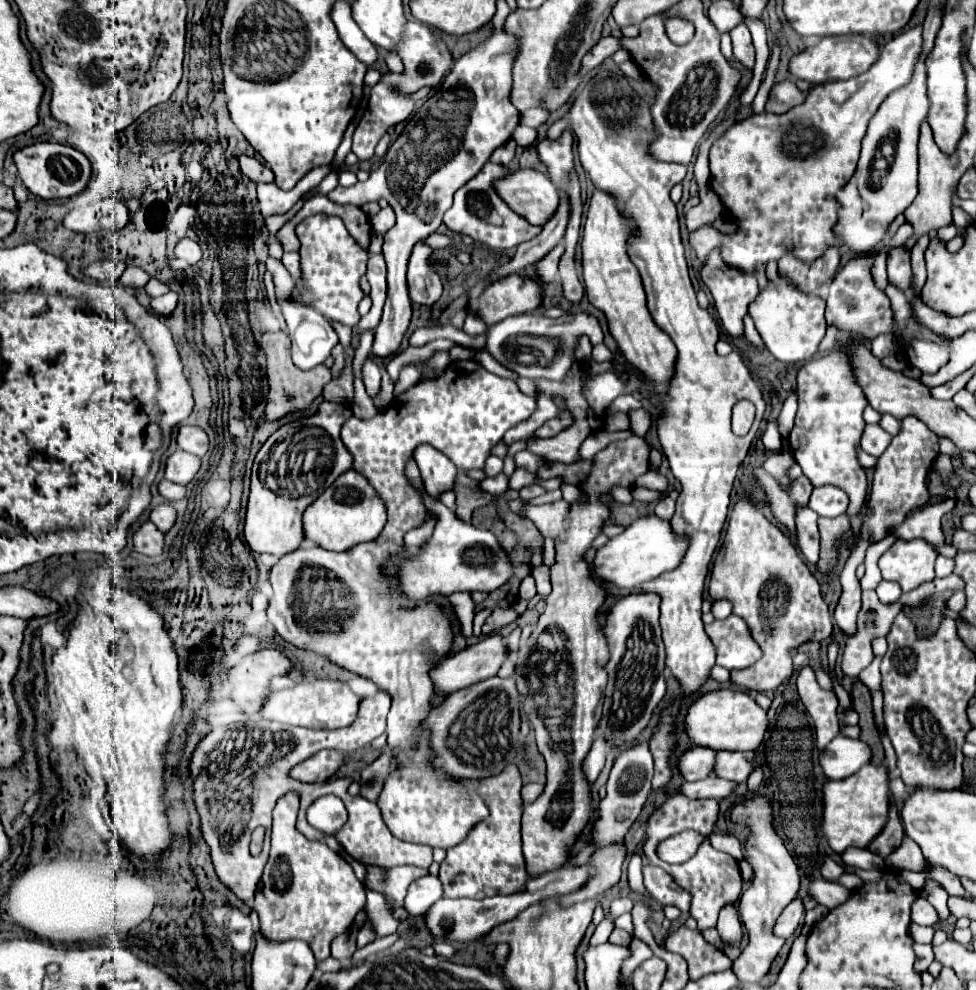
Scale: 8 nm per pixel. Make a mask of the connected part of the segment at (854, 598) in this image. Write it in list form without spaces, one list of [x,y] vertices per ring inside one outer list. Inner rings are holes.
[[[858,542],[856,548],[850,552],[850,558],[846,560],[842,572],[840,572],[840,584],[842,584],[842,598],[834,610],[834,622],[846,632],[854,632],[856,614],[860,608],[860,582],[856,578],[856,568],[864,562],[864,552],[868,548],[868,542]]]

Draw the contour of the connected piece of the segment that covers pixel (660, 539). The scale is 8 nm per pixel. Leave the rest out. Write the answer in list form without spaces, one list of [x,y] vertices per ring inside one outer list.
[[[650,516],[650,518],[640,518],[636,520],[632,526],[628,526],[620,536],[608,540],[602,548],[596,550],[596,556],[594,556],[594,562],[590,564],[590,576],[594,580],[600,580],[600,582],[608,582],[612,586],[616,586],[618,590],[622,592],[632,592],[638,584],[646,582],[646,580],[652,580],[654,576],[660,576],[662,572],[668,572],[668,570],[674,570],[676,564],[680,562],[682,554],[686,552],[686,540],[680,540],[672,528],[670,528],[670,522],[666,520],[660,520],[656,516]]]

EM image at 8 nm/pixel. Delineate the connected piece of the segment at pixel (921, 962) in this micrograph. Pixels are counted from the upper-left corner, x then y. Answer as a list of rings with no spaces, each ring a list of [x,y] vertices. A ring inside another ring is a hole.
[[[916,944],[914,952],[916,952],[916,964],[914,964],[914,968],[918,972],[924,972],[932,964],[932,960],[934,960],[934,950],[932,950],[930,944]]]

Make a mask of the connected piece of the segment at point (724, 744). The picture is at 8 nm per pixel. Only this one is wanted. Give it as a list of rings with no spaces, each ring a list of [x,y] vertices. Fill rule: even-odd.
[[[714,690],[700,694],[688,708],[684,718],[686,734],[696,746],[712,750],[756,750],[766,734],[766,710],[762,710],[748,694],[738,690]]]

